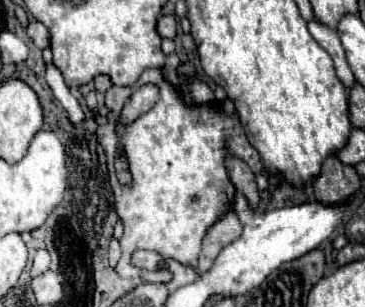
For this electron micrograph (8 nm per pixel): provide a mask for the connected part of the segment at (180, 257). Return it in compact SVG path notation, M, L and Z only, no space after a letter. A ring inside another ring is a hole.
M144 70L132 86L112 86L106 92L106 106L110 106L108 124L96 130L98 142L108 158L110 186L116 198L116 212L124 224L124 236L120 240L122 258L116 266L122 278L140 278L144 282L170 282L170 272L150 274L130 264L130 254L138 248L156 250L166 258L174 258L184 266L196 268L198 252L206 230L222 216L224 210L232 208L234 186L224 168L226 148L246 162L254 162L254 172L264 172L258 152L246 140L246 134L238 122L238 116L226 116L216 106L186 106L178 96L176 88L168 84L162 70ZM144 84L160 88L160 100L152 110L136 118L132 124L118 126L120 112L130 100L132 92ZM118 154L126 156L132 184L122 186L116 178L114 162Z

